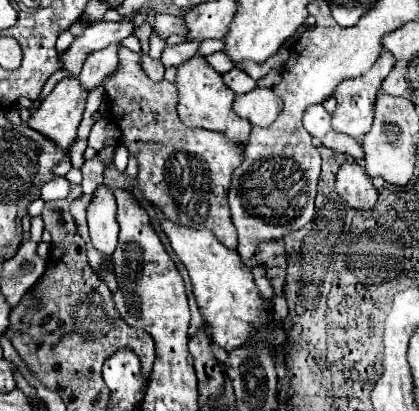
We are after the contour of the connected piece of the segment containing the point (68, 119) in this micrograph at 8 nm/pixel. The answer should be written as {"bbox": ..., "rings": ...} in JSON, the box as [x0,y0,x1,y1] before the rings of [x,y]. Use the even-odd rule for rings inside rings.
{"bbox":[28,77,86,151],"rings":[[[76,77],[60,81],[54,91],[42,99],[40,107],[30,115],[28,127],[36,129],[44,137],[56,141],[60,149],[68,151],[76,141],[76,129],[82,121],[86,91]]]}

